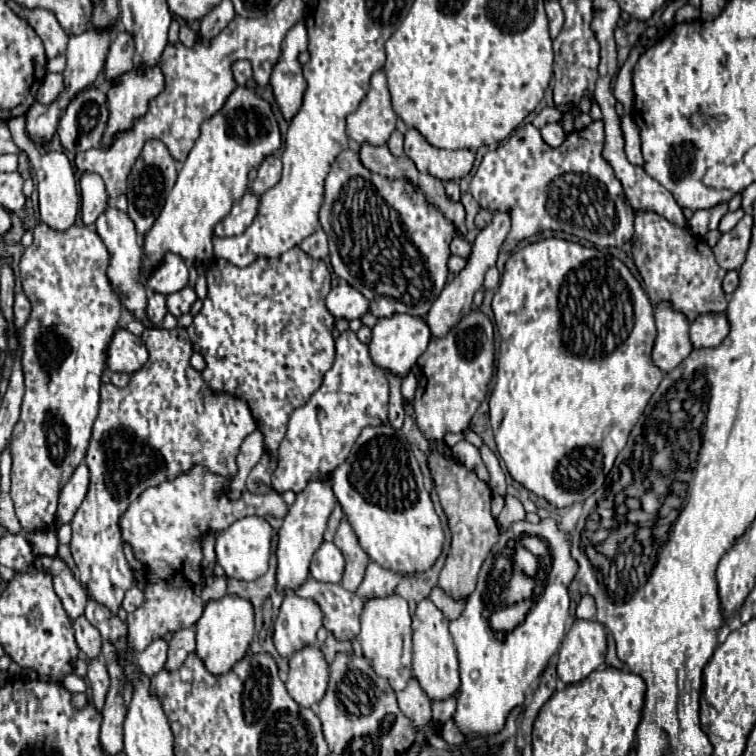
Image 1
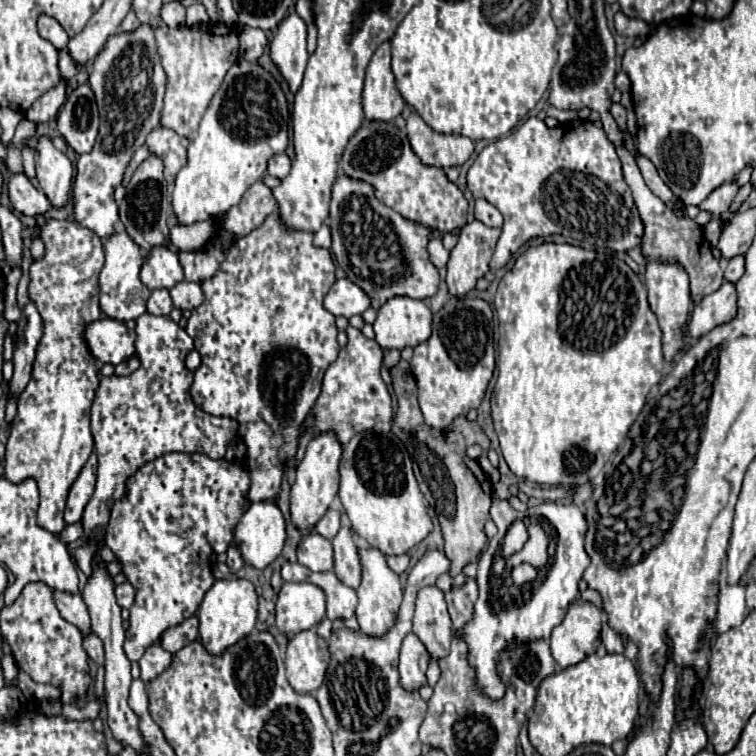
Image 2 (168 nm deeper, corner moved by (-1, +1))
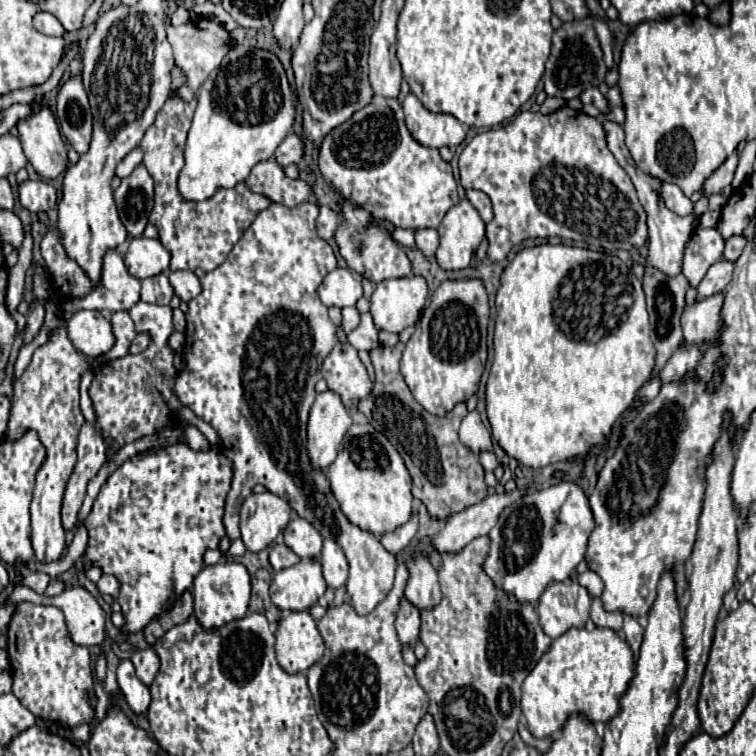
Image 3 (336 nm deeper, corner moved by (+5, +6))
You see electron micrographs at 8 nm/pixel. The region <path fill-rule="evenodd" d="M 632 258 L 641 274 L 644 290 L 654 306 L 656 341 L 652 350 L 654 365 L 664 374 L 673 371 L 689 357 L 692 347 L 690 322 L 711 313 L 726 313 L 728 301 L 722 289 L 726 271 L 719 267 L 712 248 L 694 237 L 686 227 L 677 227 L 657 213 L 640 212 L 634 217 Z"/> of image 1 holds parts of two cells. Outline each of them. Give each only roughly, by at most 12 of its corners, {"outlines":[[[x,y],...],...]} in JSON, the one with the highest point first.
{"outlines":[[[657,213],[634,217],[651,306],[726,313],[712,248]],[[670,302],[654,306],[652,361],[666,374],[694,349],[690,322]]]}

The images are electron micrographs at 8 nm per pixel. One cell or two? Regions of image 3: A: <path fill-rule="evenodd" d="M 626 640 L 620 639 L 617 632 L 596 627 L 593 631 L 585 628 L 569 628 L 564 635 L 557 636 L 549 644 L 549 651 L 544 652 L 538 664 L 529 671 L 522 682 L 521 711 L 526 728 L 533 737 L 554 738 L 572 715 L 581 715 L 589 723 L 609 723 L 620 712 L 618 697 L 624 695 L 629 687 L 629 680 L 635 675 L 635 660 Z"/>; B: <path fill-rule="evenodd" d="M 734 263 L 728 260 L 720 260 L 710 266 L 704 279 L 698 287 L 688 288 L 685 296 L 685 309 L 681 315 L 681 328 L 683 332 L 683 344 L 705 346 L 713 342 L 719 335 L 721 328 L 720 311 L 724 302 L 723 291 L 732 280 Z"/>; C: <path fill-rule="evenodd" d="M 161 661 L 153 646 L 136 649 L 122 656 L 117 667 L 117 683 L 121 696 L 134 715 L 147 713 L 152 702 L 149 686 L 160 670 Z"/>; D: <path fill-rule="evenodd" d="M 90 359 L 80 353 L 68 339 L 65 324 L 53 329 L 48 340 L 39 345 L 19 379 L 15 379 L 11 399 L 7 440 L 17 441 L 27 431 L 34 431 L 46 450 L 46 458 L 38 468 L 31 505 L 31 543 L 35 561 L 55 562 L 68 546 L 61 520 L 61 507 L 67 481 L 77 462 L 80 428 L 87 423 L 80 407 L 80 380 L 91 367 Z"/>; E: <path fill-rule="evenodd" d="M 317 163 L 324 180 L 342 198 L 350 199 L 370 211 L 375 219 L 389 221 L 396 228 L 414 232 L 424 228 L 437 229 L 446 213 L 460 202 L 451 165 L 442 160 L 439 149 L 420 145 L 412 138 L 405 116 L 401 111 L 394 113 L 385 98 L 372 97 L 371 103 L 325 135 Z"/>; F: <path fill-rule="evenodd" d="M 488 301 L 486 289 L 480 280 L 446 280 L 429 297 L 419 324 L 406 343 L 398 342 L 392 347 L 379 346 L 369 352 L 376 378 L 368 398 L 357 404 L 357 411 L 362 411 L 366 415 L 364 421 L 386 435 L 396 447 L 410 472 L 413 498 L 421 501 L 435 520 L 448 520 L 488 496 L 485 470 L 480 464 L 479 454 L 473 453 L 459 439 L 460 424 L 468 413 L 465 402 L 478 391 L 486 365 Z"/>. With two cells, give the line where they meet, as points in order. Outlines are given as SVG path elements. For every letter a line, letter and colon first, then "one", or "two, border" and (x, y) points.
A: one
B: two, border (695, 288), (695, 297), (698, 300), (718, 292), (722, 293)
C: two, border (128, 656), (134, 667), (135, 674), (148, 686)
D: one
E: one
F: two, border (405, 343), (399, 370), (413, 398), (436, 416), (447, 413), (458, 402), (464, 403)

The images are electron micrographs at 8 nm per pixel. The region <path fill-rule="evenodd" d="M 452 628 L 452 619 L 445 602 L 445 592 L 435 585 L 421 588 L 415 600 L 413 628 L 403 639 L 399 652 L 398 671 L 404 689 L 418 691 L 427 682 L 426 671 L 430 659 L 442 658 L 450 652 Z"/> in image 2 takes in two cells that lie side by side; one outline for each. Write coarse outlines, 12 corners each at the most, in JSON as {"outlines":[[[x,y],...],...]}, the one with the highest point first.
{"outlines":[[[421,588],[411,632],[431,659],[450,652],[452,628],[445,592]],[[410,631],[399,652],[404,689],[427,682],[430,659],[424,643]]]}

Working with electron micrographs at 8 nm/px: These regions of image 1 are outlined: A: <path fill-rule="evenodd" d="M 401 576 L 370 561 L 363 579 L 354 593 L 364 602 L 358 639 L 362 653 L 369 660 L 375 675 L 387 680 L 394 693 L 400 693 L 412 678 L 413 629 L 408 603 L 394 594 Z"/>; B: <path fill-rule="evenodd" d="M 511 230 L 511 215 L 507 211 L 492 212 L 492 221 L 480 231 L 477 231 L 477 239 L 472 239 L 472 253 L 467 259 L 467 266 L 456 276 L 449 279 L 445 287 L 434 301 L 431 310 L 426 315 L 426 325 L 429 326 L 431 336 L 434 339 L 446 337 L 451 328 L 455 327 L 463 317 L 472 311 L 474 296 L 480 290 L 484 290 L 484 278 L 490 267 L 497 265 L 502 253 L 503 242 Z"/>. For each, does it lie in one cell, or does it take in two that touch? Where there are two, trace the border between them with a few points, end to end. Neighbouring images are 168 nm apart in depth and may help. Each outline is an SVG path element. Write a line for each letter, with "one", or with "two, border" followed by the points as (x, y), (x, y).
A: two, border (393, 594), (369, 598), (364, 602)
B: one

